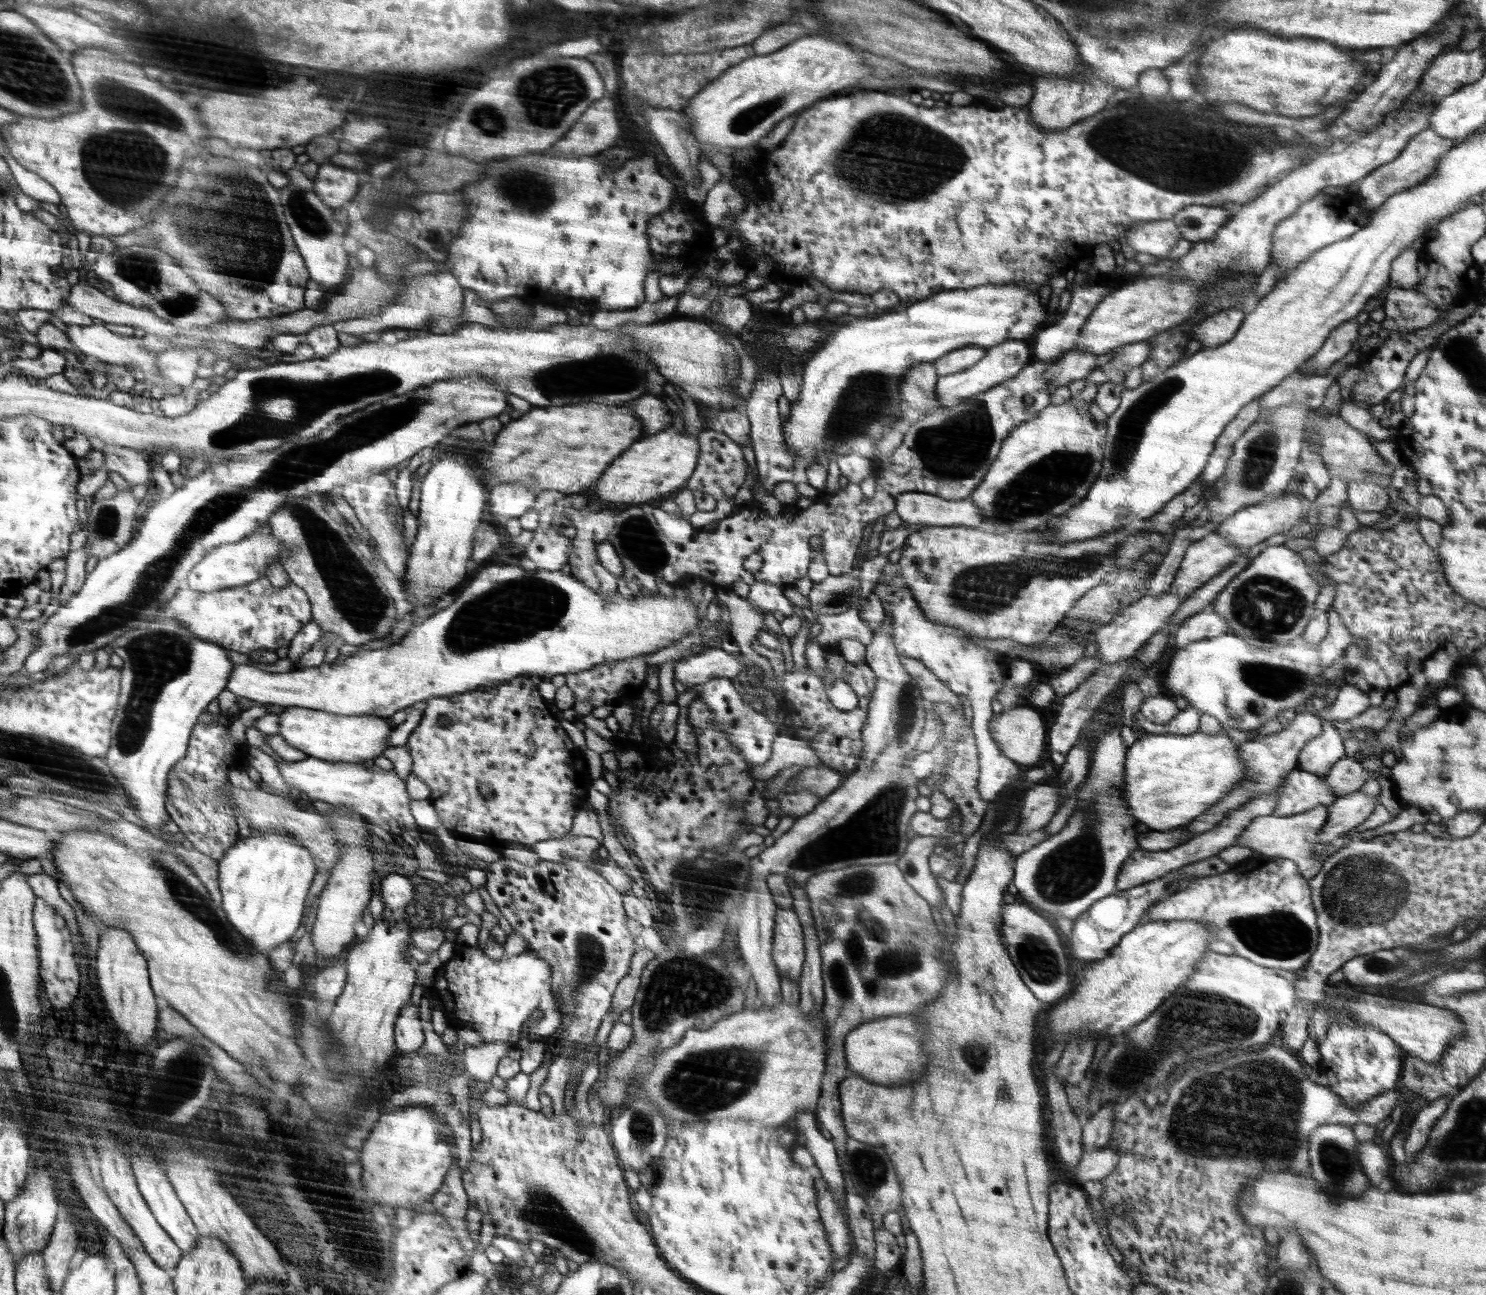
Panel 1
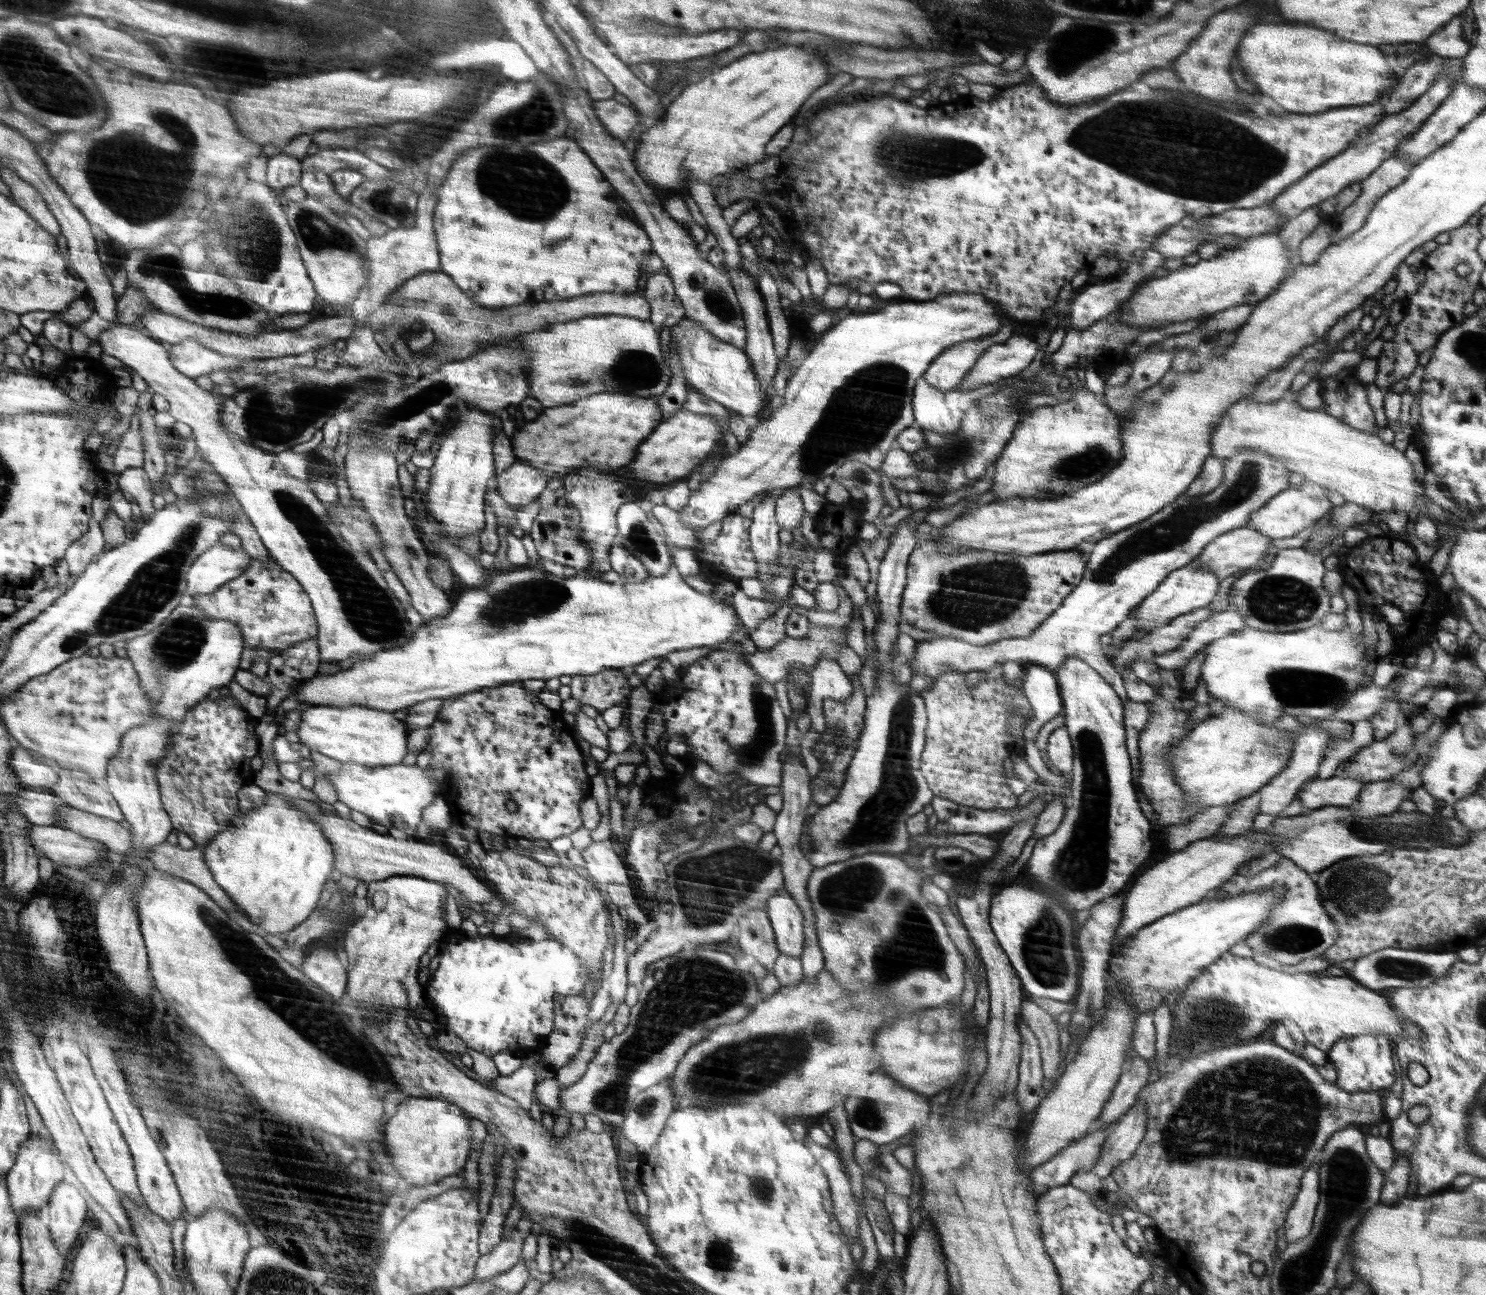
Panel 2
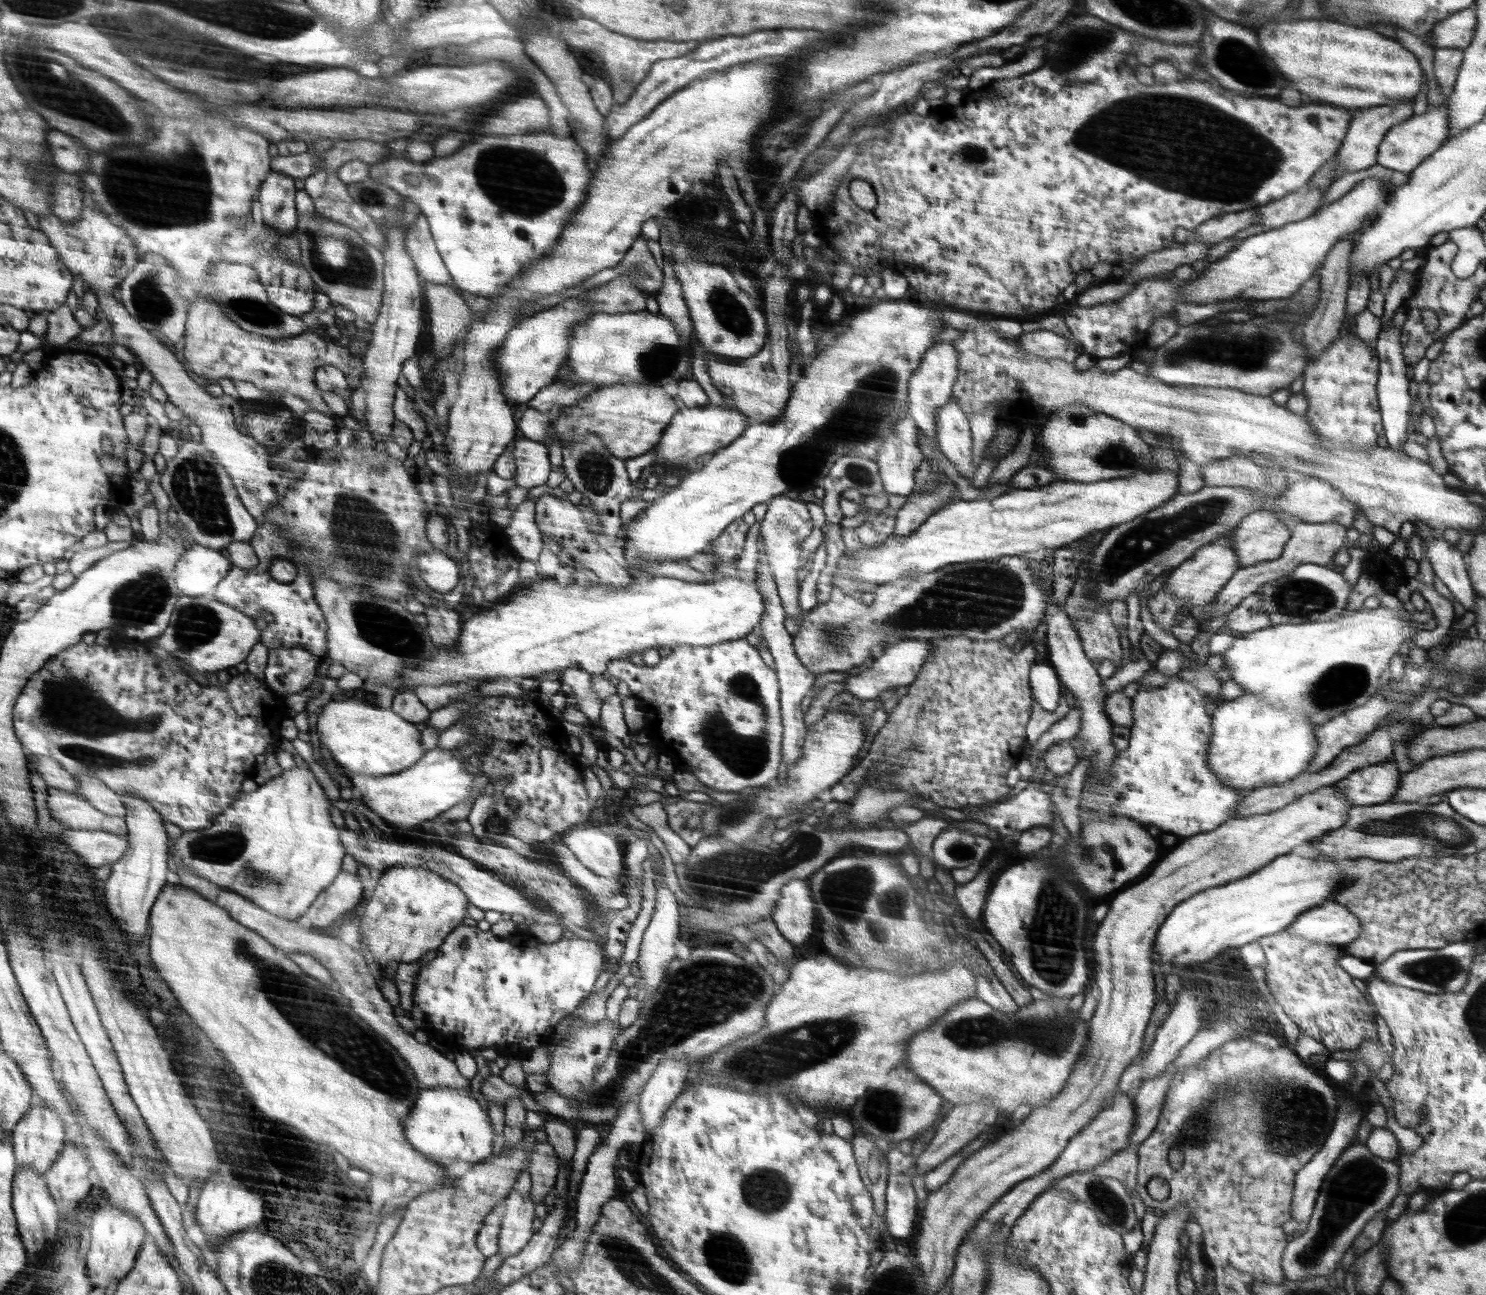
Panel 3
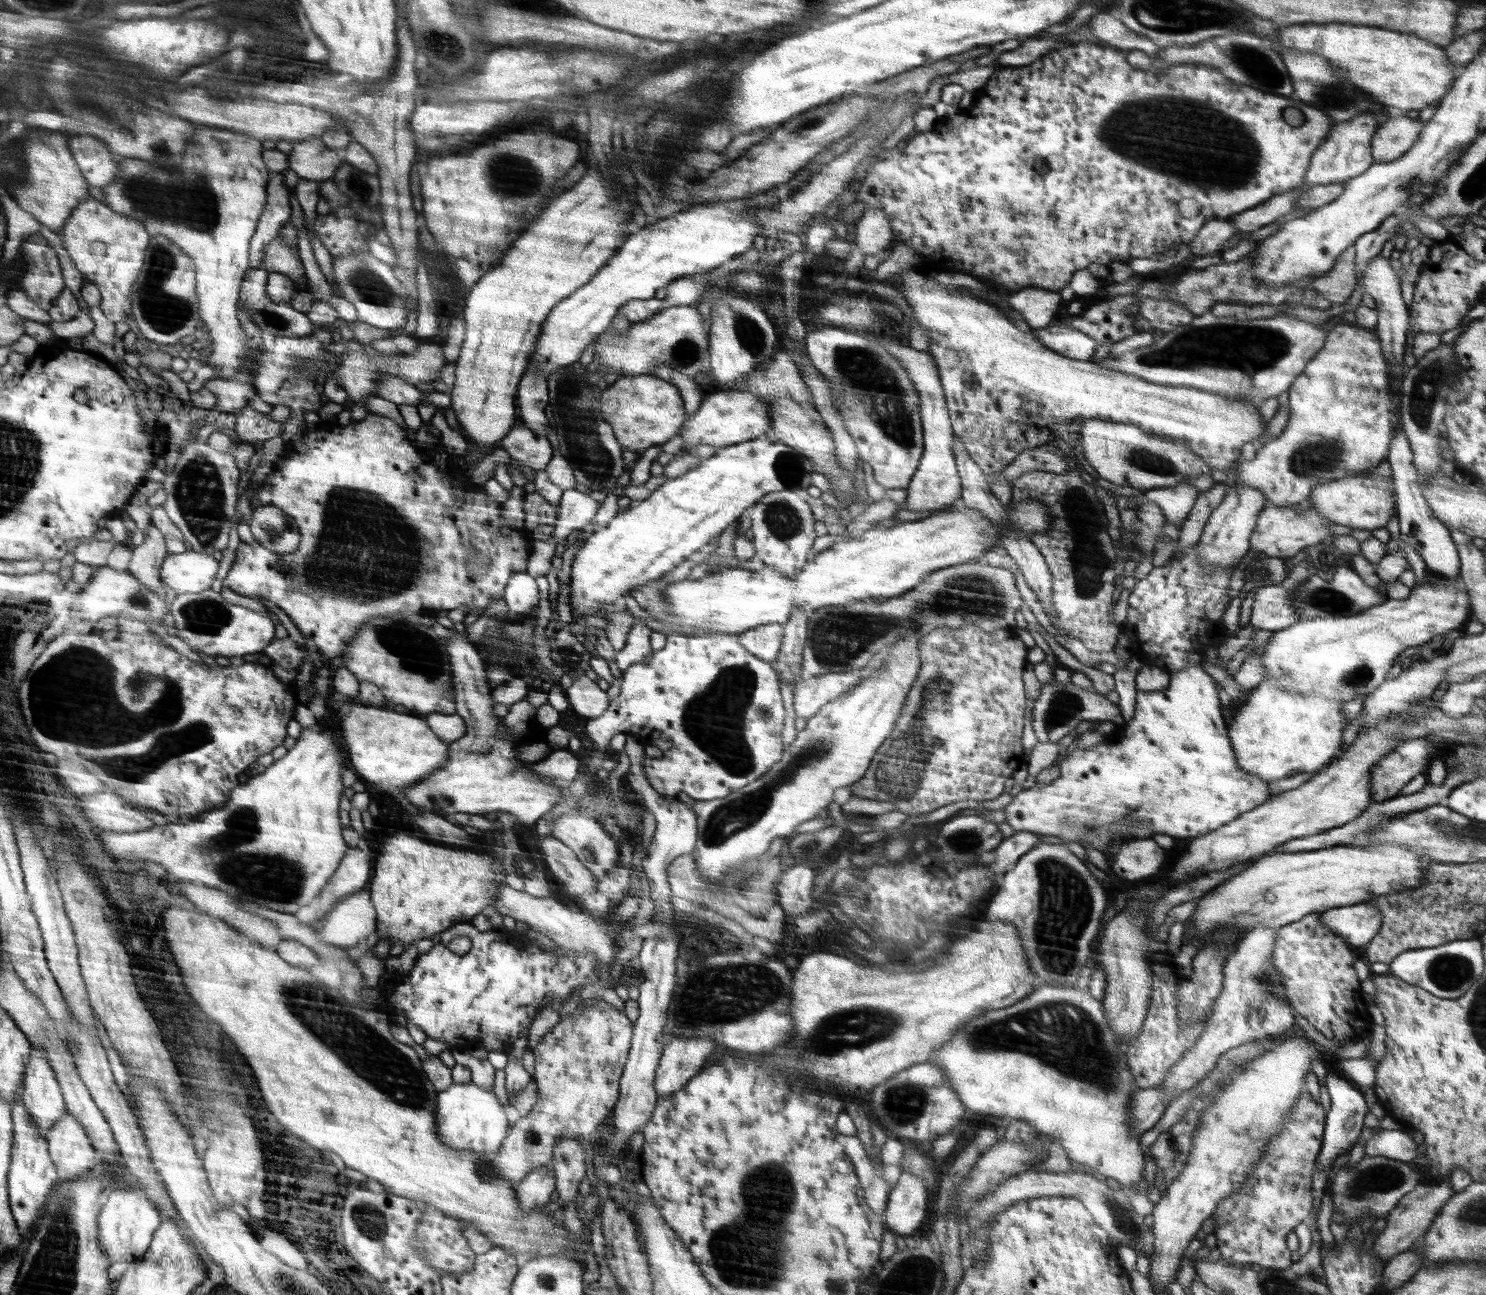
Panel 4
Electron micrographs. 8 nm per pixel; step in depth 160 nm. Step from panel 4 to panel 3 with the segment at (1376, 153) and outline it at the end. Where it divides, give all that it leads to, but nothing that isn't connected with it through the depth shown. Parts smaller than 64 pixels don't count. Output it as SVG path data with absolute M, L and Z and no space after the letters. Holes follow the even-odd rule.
M1446 101L1437 107L1427 109L1423 114L1413 114L1408 120L1391 126L1379 144L1377 163L1380 166L1408 174L1424 159L1436 152L1449 136L1449 108Z

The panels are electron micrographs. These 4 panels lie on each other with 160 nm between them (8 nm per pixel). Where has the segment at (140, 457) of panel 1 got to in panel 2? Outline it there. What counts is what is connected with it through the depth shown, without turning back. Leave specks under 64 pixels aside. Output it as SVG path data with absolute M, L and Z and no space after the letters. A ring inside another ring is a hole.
M145 468L128 469L125 474L120 476L120 488L136 498L146 521L153 519L159 510L154 506L156 492Z

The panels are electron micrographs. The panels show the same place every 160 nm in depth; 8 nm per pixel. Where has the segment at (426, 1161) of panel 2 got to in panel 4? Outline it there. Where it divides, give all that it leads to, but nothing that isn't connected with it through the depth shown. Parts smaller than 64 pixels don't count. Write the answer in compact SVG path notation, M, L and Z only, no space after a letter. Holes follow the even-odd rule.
M474 1083L454 1084L437 1094L437 1136L454 1150L493 1155L501 1150L508 1132L508 1118L492 1092Z

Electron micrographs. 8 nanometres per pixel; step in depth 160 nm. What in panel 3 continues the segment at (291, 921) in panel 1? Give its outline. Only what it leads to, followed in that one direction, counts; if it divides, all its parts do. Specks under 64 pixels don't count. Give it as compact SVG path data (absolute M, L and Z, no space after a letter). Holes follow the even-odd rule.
M296 765L255 791L243 792L208 828L184 831L180 838L174 839L173 858L177 864L194 869L198 876L240 894L270 914L289 920L300 916L301 920L314 900L337 878L344 858L344 844L330 820L331 806L310 768Z

